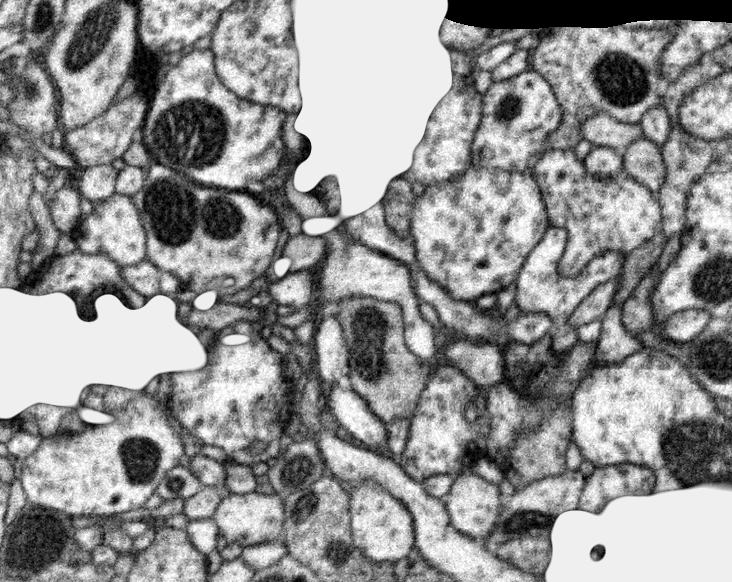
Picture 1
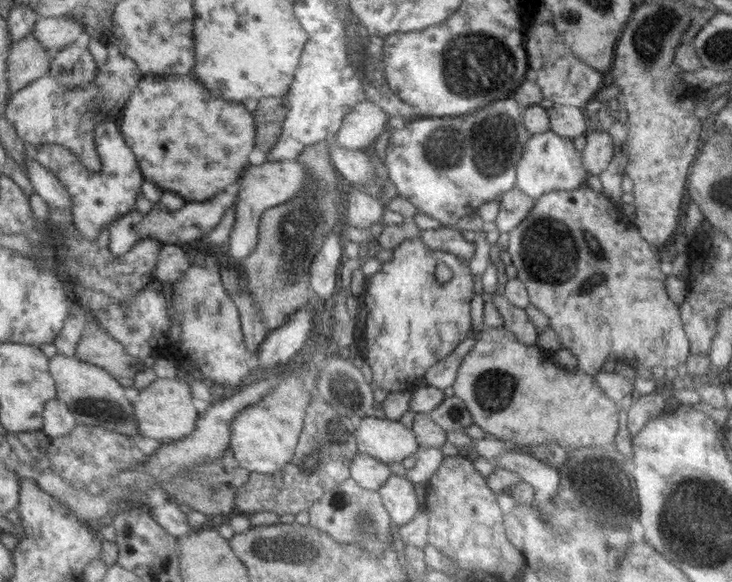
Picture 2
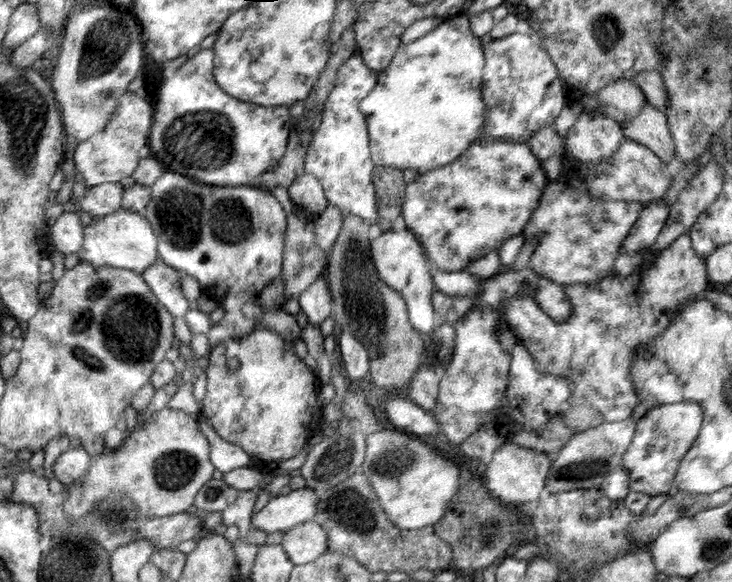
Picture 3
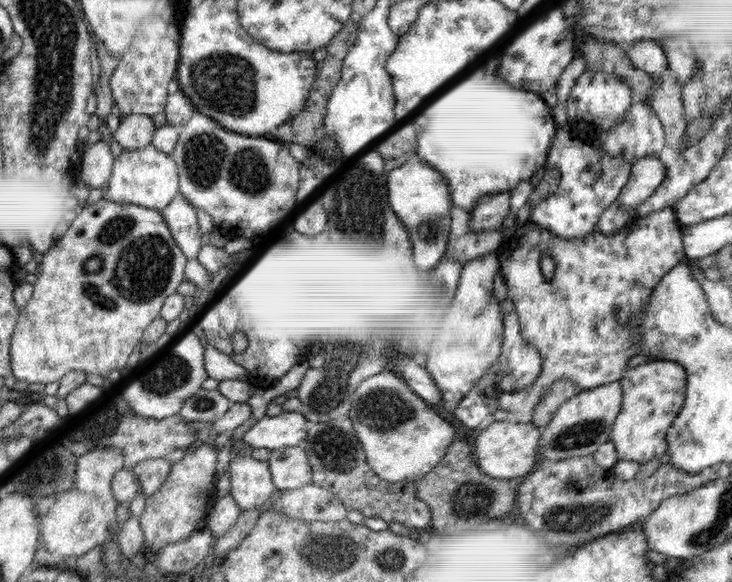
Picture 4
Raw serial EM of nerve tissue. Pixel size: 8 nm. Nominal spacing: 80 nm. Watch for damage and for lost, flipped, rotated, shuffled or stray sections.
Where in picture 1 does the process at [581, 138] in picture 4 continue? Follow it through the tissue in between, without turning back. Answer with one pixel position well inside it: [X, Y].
[539, 289]

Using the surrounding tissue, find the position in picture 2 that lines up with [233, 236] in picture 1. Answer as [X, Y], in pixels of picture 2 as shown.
[432, 162]

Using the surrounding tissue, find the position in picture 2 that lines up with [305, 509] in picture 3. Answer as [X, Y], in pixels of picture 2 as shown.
[364, 437]

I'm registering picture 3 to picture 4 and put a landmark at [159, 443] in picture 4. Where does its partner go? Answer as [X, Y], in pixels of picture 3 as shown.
[179, 536]

